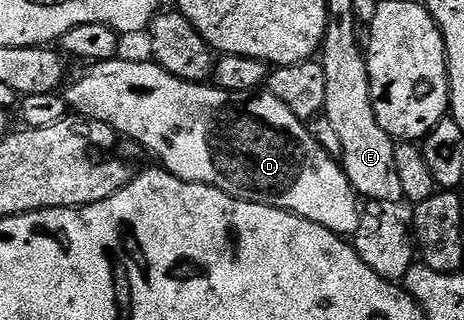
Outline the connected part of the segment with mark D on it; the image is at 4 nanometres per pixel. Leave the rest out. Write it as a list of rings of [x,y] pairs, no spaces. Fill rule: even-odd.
[[[120,56],[109,60],[108,62],[100,62],[91,64],[86,67],[87,70],[71,87],[68,85],[67,102],[72,106],[74,113],[81,118],[92,118],[94,122],[101,124],[109,124],[115,130],[115,133],[124,139],[132,138],[139,146],[144,146],[151,154],[156,154],[160,158],[162,169],[168,170],[173,176],[177,176],[186,182],[200,182],[206,186],[217,188],[221,192],[225,192],[229,196],[239,198],[242,202],[256,202],[262,206],[272,206],[278,210],[287,210],[290,214],[301,216],[305,220],[309,220],[313,224],[321,224],[325,228],[329,228],[334,234],[340,236],[351,236],[359,230],[361,220],[359,220],[360,199],[357,197],[355,190],[351,187],[351,181],[347,179],[347,173],[343,171],[342,165],[329,152],[325,152],[325,148],[319,143],[314,136],[311,135],[308,123],[303,122],[297,116],[293,116],[293,112],[289,112],[289,108],[285,108],[285,104],[281,104],[281,100],[277,100],[277,96],[273,96],[270,92],[256,92],[249,94],[230,94],[219,89],[214,84],[200,84],[197,82],[186,82],[177,76],[173,76],[169,72],[165,72],[165,68],[161,68],[154,60],[146,60],[147,62],[126,62],[126,57]]]

